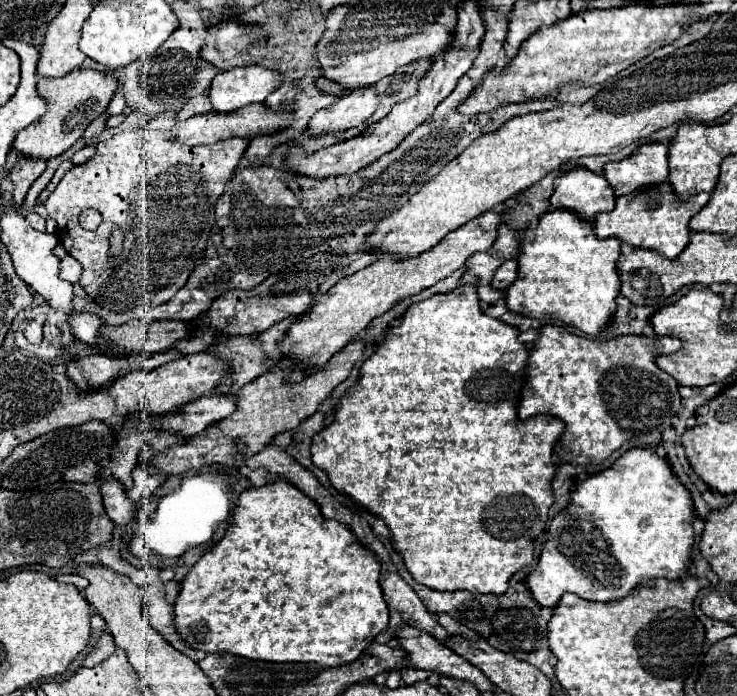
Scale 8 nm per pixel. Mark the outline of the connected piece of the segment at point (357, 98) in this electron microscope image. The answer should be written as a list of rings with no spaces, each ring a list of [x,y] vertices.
[[[374,84],[370,88],[356,88],[342,96],[336,104],[316,112],[308,124],[308,130],[312,134],[320,134],[360,126],[378,110],[380,98],[382,94],[378,94]]]

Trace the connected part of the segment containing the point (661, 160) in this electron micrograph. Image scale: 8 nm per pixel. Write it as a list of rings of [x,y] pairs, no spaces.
[[[662,142],[642,144],[632,156],[606,164],[604,178],[616,196],[668,180],[668,146]]]

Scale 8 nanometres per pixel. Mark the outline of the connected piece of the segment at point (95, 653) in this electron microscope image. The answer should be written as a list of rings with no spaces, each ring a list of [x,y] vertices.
[[[102,634],[100,636],[100,640],[98,640],[98,644],[96,644],[96,648],[86,656],[86,660],[84,660],[84,666],[96,666],[98,662],[102,662],[104,658],[108,658],[112,652],[114,652],[114,640],[112,640],[112,636],[110,634]]]

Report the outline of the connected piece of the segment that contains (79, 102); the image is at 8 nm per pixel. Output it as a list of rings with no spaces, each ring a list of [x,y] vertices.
[[[76,68],[66,76],[54,80],[46,80],[44,76],[40,76],[38,92],[48,100],[48,112],[38,122],[18,132],[14,140],[14,150],[18,150],[22,156],[44,158],[44,160],[50,160],[66,152],[84,134],[86,126],[106,110],[116,88],[118,80],[112,74],[92,68]]]

